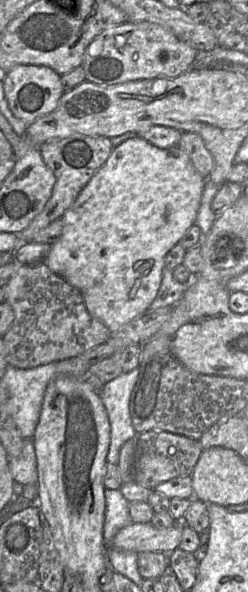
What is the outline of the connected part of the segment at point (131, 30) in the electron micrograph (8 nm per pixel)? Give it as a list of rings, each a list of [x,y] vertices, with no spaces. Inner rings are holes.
[[[125,22],[102,31],[86,49],[81,67],[86,80],[116,85],[144,79],[173,79],[190,70],[198,51],[164,27],[151,22]]]

